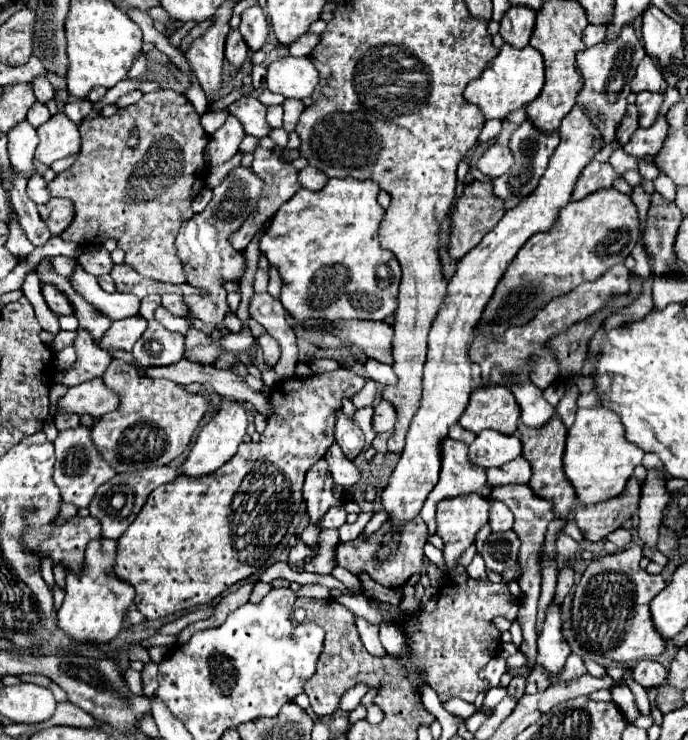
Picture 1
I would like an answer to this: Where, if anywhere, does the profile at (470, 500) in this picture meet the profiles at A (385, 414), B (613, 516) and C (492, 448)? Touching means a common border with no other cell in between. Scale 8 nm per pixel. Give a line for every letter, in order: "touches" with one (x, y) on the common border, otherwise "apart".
A: apart
B: apart
C: apart

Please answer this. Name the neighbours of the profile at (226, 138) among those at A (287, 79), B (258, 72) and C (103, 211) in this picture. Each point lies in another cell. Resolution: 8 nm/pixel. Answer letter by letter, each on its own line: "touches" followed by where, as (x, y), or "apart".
A: apart
B: apart
C: touches (203, 152)

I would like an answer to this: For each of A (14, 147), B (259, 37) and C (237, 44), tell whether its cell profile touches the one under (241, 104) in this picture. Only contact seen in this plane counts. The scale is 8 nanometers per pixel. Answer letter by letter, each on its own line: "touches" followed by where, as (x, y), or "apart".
A: apart
B: apart
C: apart

